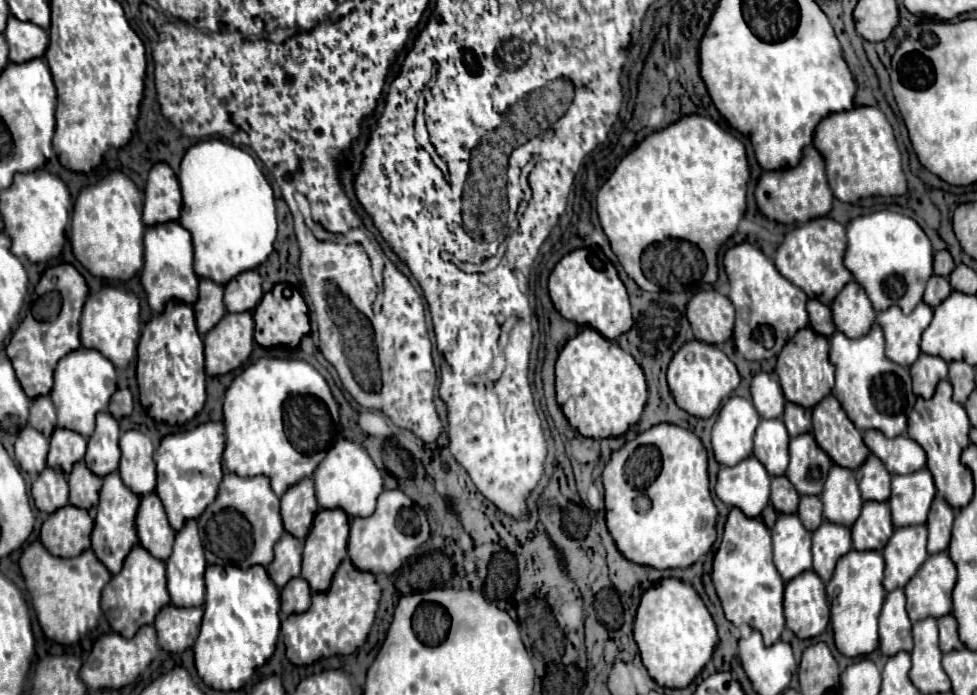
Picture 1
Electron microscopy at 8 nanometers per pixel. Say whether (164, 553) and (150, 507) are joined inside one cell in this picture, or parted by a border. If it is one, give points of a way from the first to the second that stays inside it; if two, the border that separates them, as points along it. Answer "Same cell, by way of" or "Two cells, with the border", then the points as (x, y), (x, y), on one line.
Same cell, by way of (157, 530)

